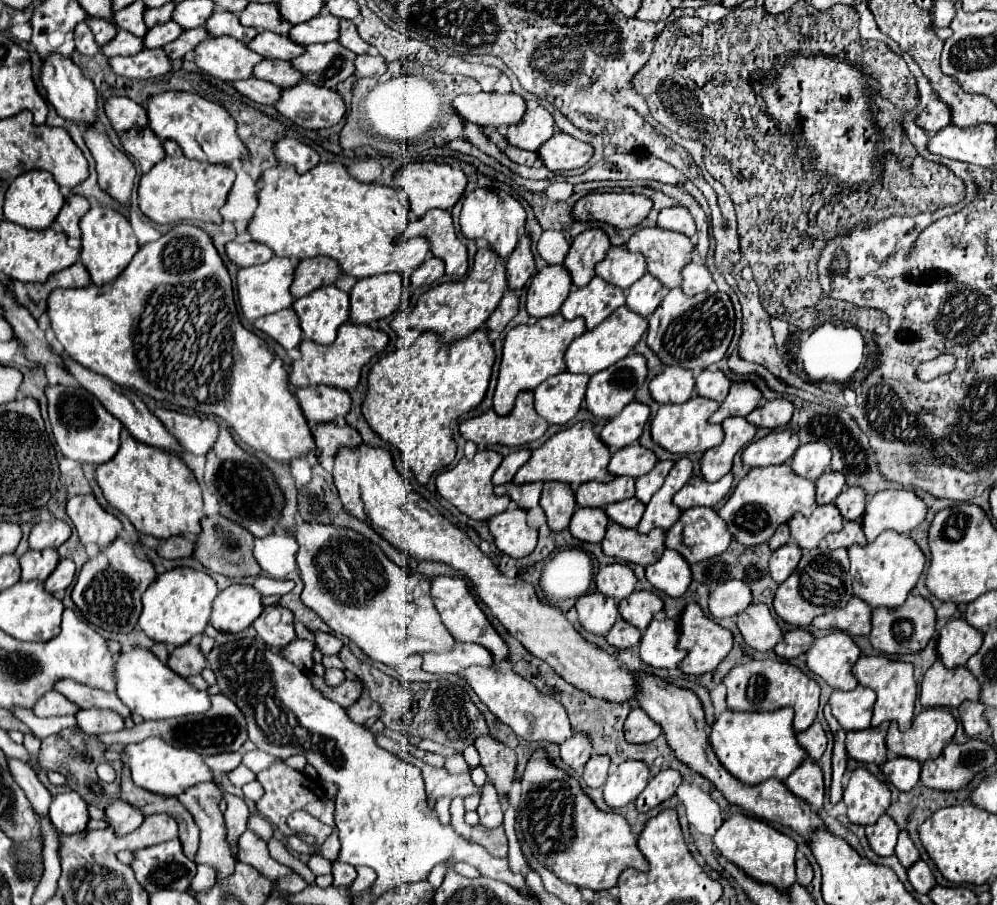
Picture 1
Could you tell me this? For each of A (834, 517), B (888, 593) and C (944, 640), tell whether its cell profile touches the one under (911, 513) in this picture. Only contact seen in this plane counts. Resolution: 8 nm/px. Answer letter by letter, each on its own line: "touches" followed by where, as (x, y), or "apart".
A: apart
B: touches (886, 530)
C: apart

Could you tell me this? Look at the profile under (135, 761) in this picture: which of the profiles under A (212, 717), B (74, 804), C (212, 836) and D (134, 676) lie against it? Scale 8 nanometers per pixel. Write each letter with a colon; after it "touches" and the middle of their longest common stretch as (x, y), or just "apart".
A: touches (167, 743)
B: apart
C: touches (194, 785)
D: apart

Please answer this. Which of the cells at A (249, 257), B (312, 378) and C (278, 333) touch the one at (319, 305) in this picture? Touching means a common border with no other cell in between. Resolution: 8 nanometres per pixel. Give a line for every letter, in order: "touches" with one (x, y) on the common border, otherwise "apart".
A: apart
B: touches (325, 344)
C: touches (298, 321)

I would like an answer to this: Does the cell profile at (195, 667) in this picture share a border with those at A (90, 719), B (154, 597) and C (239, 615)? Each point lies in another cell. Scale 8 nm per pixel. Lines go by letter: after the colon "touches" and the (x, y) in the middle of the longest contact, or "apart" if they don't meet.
A: apart
B: touches (182, 645)
C: apart

